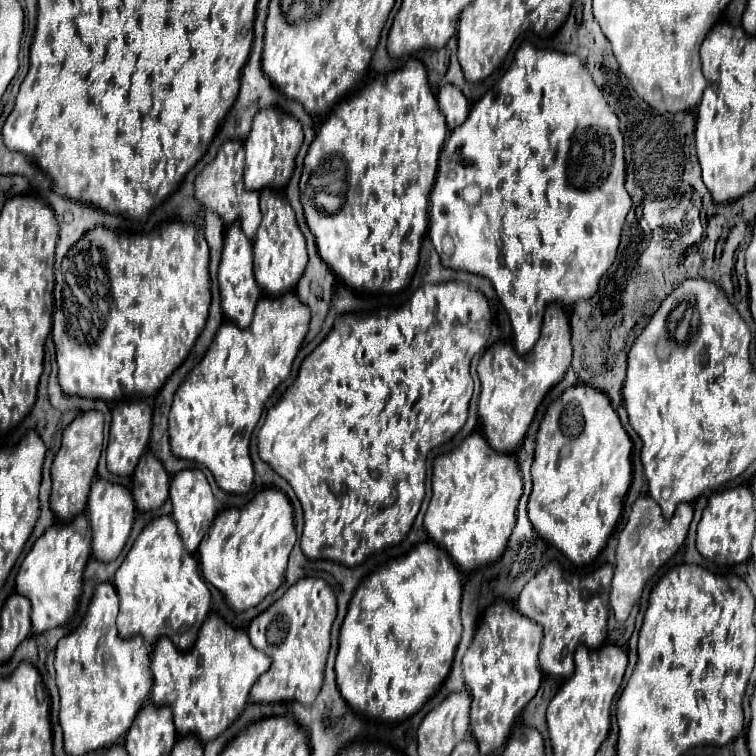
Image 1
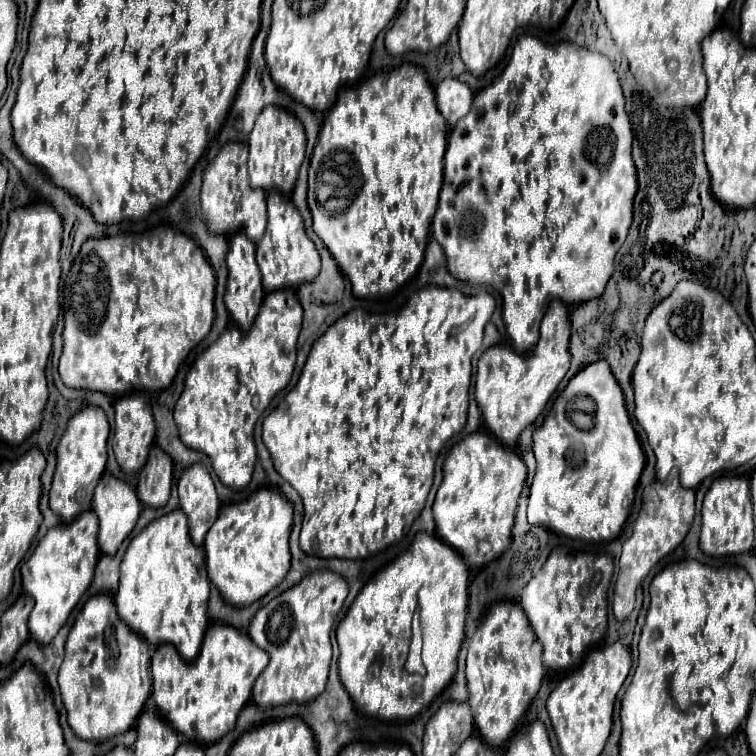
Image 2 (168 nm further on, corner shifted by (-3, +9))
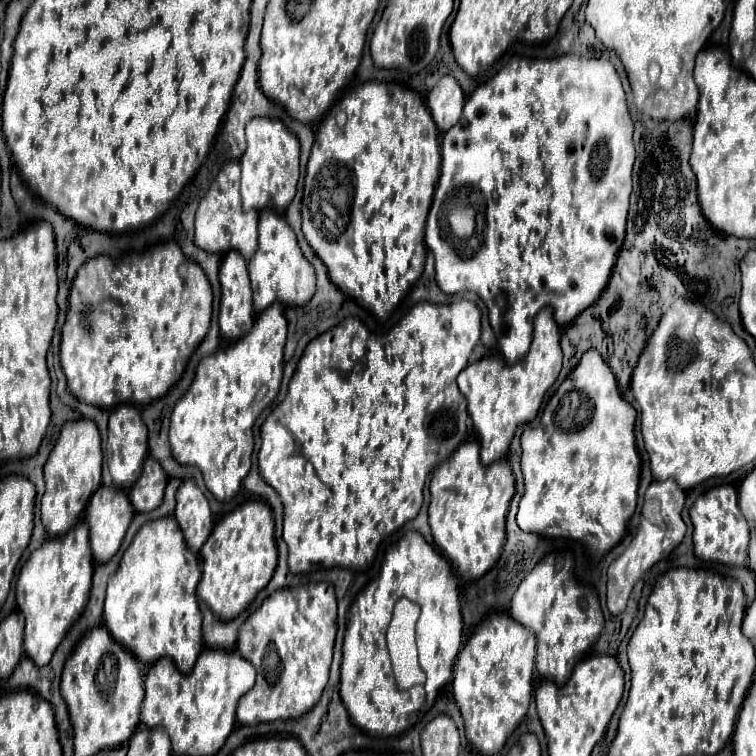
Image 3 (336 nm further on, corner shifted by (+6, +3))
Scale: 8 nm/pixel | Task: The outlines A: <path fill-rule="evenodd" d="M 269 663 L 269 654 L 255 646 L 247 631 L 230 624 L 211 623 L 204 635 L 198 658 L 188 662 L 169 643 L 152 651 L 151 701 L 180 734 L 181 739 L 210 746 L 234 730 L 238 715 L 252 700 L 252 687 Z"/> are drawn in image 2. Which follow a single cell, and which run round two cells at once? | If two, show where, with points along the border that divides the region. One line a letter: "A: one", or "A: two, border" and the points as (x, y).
A: one

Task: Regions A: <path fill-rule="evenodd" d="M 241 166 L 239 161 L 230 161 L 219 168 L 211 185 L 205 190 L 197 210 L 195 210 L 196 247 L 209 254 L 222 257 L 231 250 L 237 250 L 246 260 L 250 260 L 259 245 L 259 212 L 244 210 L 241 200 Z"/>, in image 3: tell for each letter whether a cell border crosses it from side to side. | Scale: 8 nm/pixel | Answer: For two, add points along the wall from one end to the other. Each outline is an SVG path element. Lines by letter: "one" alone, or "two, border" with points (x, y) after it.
A: one

